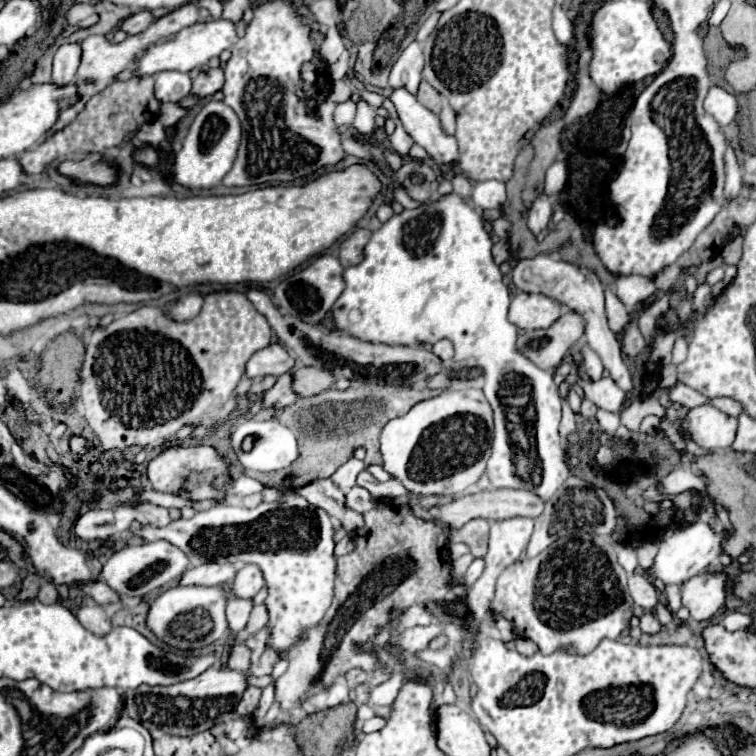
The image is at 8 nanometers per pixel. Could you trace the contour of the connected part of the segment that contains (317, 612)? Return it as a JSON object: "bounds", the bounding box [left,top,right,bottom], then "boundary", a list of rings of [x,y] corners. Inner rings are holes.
{"bounds":[131,492,335,652],"boundary":[[[287,492],[285,498],[281,498],[275,504],[261,502],[257,508],[247,510],[241,506],[215,506],[205,512],[197,512],[189,520],[173,520],[165,528],[153,528],[153,526],[141,526],[131,532],[135,538],[143,538],[147,542],[151,540],[167,540],[181,548],[189,560],[191,566],[201,566],[205,562],[227,562],[235,554],[235,562],[241,564],[257,564],[263,570],[269,596],[265,600],[269,608],[269,640],[267,644],[283,652],[291,644],[295,644],[301,636],[301,632],[309,624],[317,624],[325,610],[329,608],[333,600],[333,576],[335,576],[335,556],[333,556],[333,546],[335,546],[335,520],[321,512],[321,508],[313,508],[305,498],[301,498],[297,492]]]}

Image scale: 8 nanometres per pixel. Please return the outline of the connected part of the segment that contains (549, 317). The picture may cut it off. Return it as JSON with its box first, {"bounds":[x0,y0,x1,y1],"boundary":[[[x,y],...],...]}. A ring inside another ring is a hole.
{"bounds":[509,292,561,330],"boundary":[[[529,292],[515,294],[509,308],[509,320],[521,330],[549,328],[559,320],[559,316],[561,304],[557,300]]]}

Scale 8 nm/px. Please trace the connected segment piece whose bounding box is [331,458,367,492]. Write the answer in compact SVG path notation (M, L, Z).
M351 458L347 464L343 464L343 466L331 476L331 480L333 480L339 488L343 488L343 490L347 492L347 490L351 490L351 488L355 486L355 480L357 480L357 476L359 476L363 470L367 470L365 462L363 462L363 460L357 460L357 458Z

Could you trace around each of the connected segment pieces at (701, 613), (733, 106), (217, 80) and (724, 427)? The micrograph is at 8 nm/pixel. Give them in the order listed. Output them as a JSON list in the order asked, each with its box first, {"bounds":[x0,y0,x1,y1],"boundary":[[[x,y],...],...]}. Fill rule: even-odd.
[{"bounds":[681,572,729,620],"boundary":[[[703,572],[681,584],[683,606],[695,620],[709,620],[725,604],[729,576],[725,572]]]},{"bounds":[705,86,737,126],"boundary":[[[713,86],[705,98],[705,110],[721,124],[727,126],[735,120],[737,114],[737,100],[727,90]]]},{"bounds":[193,70,223,96],"boundary":[[[207,70],[193,80],[193,92],[197,92],[197,96],[213,96],[221,88],[223,88],[223,70]]]},{"bounds":[687,404,737,450],"boundary":[[[703,404],[687,412],[691,440],[705,450],[725,450],[733,444],[737,432],[737,418]]]}]

